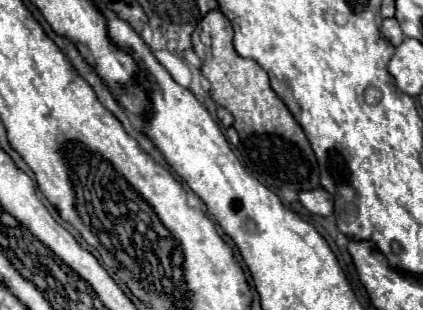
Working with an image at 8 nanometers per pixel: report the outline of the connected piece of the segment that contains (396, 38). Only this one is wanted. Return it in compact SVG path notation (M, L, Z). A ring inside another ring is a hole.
M384 18L382 20L382 34L388 38L390 44L398 46L404 40L404 34L400 30L400 24L396 22L396 18Z

